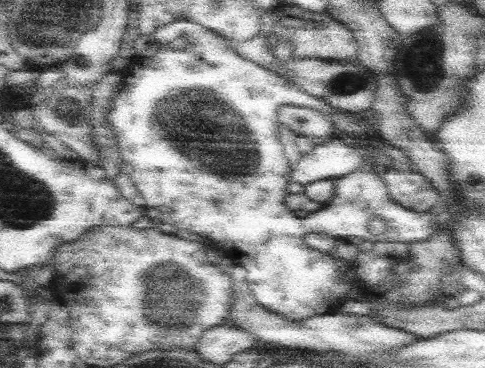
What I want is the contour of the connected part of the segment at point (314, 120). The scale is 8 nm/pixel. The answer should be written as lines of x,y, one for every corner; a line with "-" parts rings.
283,105
279,109
278,121
280,125
287,125
298,137
304,135
329,140
335,131
331,117
309,107

